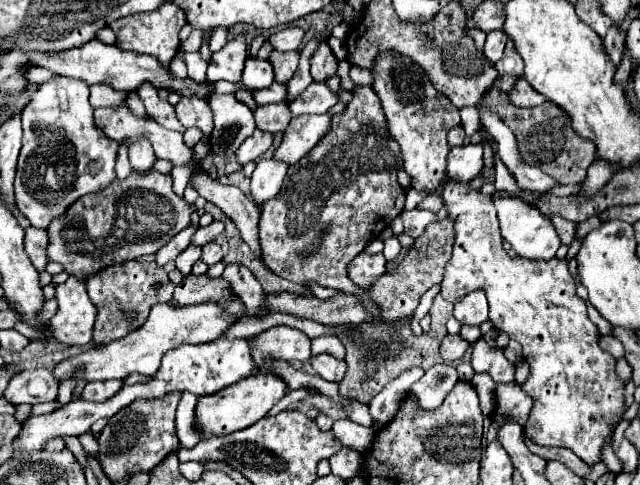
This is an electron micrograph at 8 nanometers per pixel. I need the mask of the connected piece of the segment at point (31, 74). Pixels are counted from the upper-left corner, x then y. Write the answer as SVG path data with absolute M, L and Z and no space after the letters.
M30 66L23 69L24 75L31 84L41 84L51 78L58 76L47 70L46 68L41 68L37 66Z

